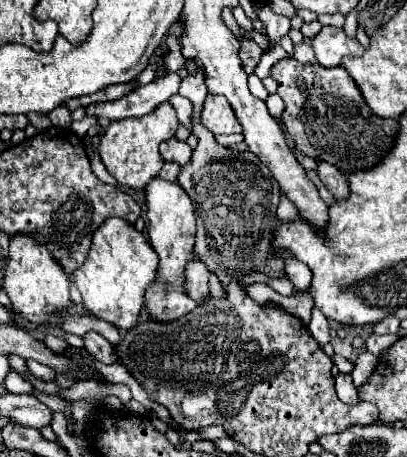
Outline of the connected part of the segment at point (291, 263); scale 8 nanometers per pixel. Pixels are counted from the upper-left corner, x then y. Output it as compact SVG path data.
M281 248L279 254L285 262L285 274L291 280L291 284L297 288L297 292L305 290L311 284L311 270L305 264L301 264L295 256L289 256L289 250Z

